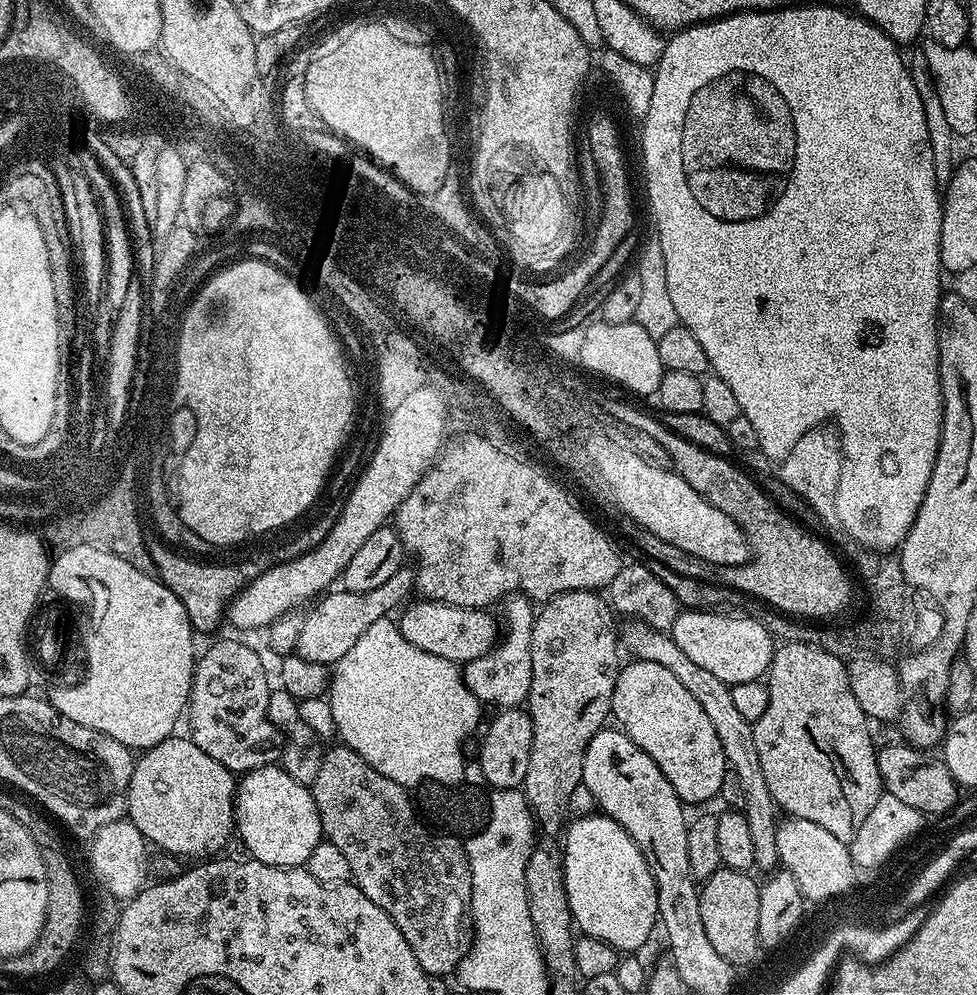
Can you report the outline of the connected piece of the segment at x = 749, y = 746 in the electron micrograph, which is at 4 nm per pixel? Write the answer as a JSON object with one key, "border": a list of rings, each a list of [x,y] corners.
{"border":[[[628,622],[622,628],[622,644],[625,649],[629,648],[631,654],[637,660],[646,662],[658,662],[658,666],[666,666],[690,695],[702,706],[706,718],[710,718],[710,726],[718,734],[718,742],[722,742],[724,757],[728,759],[728,767],[738,774],[742,782],[742,791],[745,794],[743,806],[746,822],[750,822],[751,840],[754,842],[754,865],[757,869],[768,868],[772,870],[778,864],[778,842],[776,841],[776,826],[778,823],[778,805],[770,794],[770,786],[766,786],[766,777],[762,775],[762,762],[758,762],[758,749],[754,747],[754,730],[752,724],[742,718],[742,714],[734,707],[732,699],[732,685],[722,682],[714,674],[709,674],[703,666],[697,666],[690,662],[682,650],[672,641],[668,632],[660,632],[657,628],[651,628],[648,624]]]}

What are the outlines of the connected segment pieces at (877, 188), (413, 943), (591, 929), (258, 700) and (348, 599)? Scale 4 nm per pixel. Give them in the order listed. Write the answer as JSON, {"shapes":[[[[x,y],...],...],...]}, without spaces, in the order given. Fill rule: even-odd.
{"shapes":[[[[800,4],[797,8],[785,6],[775,10],[735,12],[733,16],[722,16],[719,20],[708,20],[704,24],[693,24],[690,28],[679,29],[673,35],[676,37],[665,43],[660,63],[654,68],[654,98],[650,101],[650,110],[642,118],[644,133],[640,136],[640,148],[644,151],[644,180],[648,183],[648,204],[652,207],[652,224],[658,231],[664,232],[666,278],[672,287],[670,302],[674,302],[676,319],[690,330],[690,334],[694,334],[694,338],[698,338],[702,350],[706,350],[709,369],[720,376],[722,382],[730,386],[730,390],[734,390],[740,415],[753,423],[759,451],[772,452],[772,456],[780,456],[780,452],[788,452],[788,444],[792,444],[792,436],[796,436],[800,428],[808,428],[808,424],[816,424],[816,420],[824,420],[824,416],[836,416],[836,420],[840,420],[840,428],[844,428],[844,448],[848,448],[848,468],[844,468],[844,484],[840,484],[840,516],[844,516],[844,526],[851,528],[854,535],[863,538],[864,543],[873,544],[876,550],[896,550],[906,538],[922,506],[922,498],[926,494],[926,486],[930,486],[942,438],[944,395],[940,389],[940,355],[936,337],[942,295],[940,239],[944,205],[941,189],[936,187],[938,156],[937,153],[932,153],[932,140],[928,137],[928,112],[924,109],[924,100],[920,97],[920,88],[916,85],[915,78],[908,73],[903,58],[896,53],[896,41],[890,39],[878,26],[874,26],[863,16],[845,8],[835,8],[832,4]]],[[[329,747],[322,758],[322,767],[318,769],[318,778],[314,778],[310,787],[318,806],[323,839],[338,846],[346,862],[350,862],[351,883],[360,888],[362,894],[366,894],[366,898],[378,906],[378,910],[386,913],[398,930],[402,930],[402,938],[410,942],[410,950],[414,950],[418,966],[422,966],[429,977],[451,977],[468,953],[470,943],[472,871],[463,843],[455,836],[430,830],[418,815],[409,789],[386,778],[386,774],[378,774],[374,766],[367,764],[349,748]]],[[[603,814],[576,819],[580,820],[567,825],[564,848],[562,844],[564,889],[575,927],[583,935],[602,938],[621,954],[635,953],[653,939],[652,927],[658,924],[658,894],[650,866],[618,822]]],[[[220,640],[212,644],[204,653],[199,653],[192,669],[192,689],[188,695],[186,724],[190,738],[198,750],[206,750],[214,762],[222,762],[233,774],[243,774],[252,768],[265,768],[269,762],[279,761],[284,748],[284,735],[272,727],[268,717],[268,693],[270,683],[264,673],[264,664],[260,656],[248,644],[239,644],[236,640]]],[[[402,566],[394,574],[390,574],[389,580],[382,582],[382,586],[377,586],[376,589],[369,592],[343,590],[324,592],[307,609],[307,611],[309,610],[308,617],[305,615],[301,619],[295,655],[300,656],[306,662],[328,664],[333,658],[347,654],[354,646],[354,642],[358,642],[358,638],[362,638],[365,630],[370,630],[370,626],[374,626],[374,622],[391,617],[409,599],[407,596],[409,593],[412,594],[413,590],[413,569]]]]}

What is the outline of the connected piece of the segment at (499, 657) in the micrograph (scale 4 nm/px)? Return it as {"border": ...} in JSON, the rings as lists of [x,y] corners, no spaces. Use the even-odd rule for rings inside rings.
{"border":[[[519,594],[507,597],[503,601],[503,629],[495,648],[491,648],[482,658],[474,658],[463,665],[462,671],[466,686],[480,700],[481,705],[493,704],[493,709],[519,708],[530,694],[530,678],[534,678],[532,661],[532,627],[536,621],[533,601]]]}

